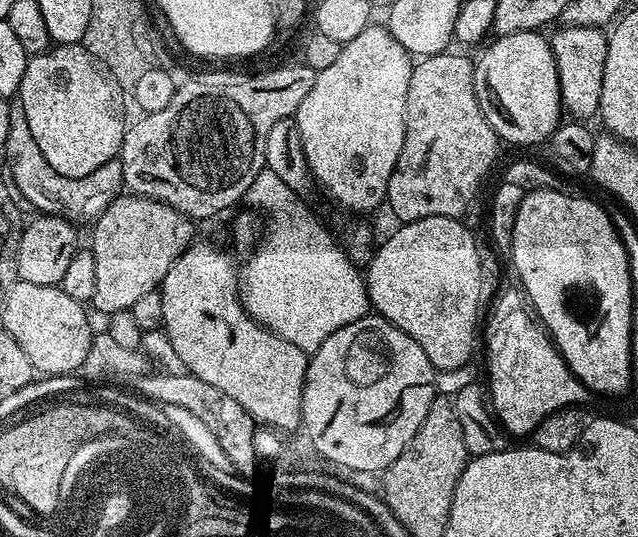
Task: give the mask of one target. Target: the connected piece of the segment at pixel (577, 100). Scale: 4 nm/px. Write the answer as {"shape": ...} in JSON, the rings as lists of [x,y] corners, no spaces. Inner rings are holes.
{"shape":[[[561,26],[551,36],[553,57],[559,74],[561,107],[574,121],[589,122],[599,113],[599,94],[603,90],[603,66],[607,62],[609,37],[595,26]]]}

